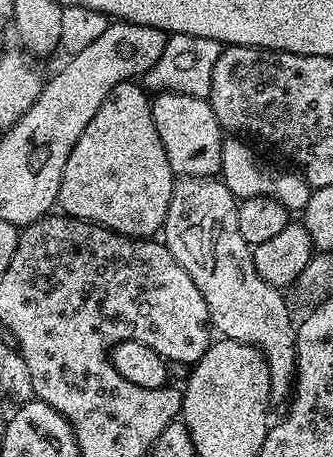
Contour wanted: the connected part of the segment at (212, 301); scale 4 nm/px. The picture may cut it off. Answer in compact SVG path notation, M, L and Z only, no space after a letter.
M178 177L173 184L171 204L167 208L167 216L163 227L163 245L175 256L177 263L195 280L195 288L203 292L203 300L207 300L207 312L212 329L220 337L239 340L243 344L253 346L267 360L269 369L269 397L274 403L284 403L292 395L293 384L297 377L297 326L295 318L289 315L289 306L280 289L255 272L253 251L247 240L243 240L243 232L239 232L239 216L237 215L238 199L226 188L225 183L212 178Z

